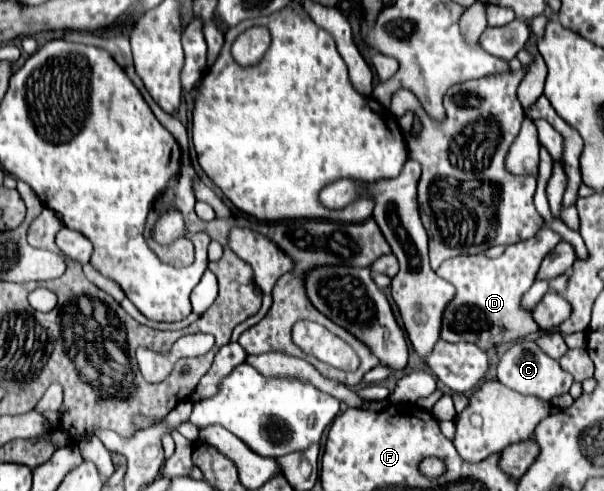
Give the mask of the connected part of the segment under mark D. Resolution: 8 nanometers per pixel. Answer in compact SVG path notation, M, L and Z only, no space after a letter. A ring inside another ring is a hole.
M542 227L532 239L508 245L506 251L496 259L490 259L486 255L460 255L444 261L436 273L456 287L456 297L444 313L442 339L448 343L468 341L480 345L482 349L488 349L500 343L514 343L542 333L532 313L522 307L522 295L536 281L542 259L560 241L562 237L556 231Z

